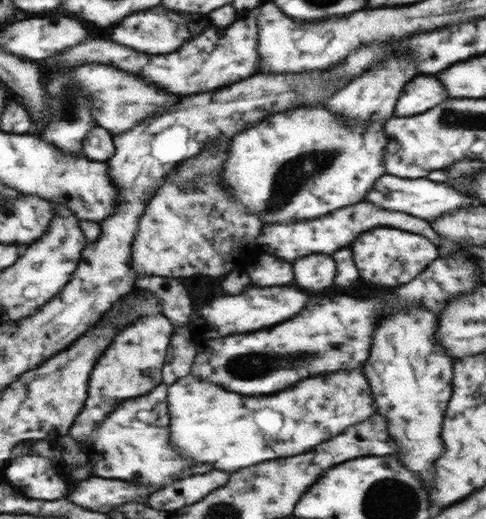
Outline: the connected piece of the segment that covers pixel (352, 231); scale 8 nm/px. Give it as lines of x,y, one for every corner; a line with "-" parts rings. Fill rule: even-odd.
357,203
339,208
333,211
331,215
319,217
319,219
302,219
301,221
292,221
291,223
279,223
271,229
267,229
261,237
261,243
265,247
279,247
279,257
283,257
285,261
295,261
299,257
305,255
313,255
313,253
325,253
331,255
341,247
347,247
359,233
373,229
373,227
395,227
401,231
411,231
417,235
427,235
427,239
431,239
431,243
439,245
439,239
435,235
435,231
431,231
431,227
427,225
427,221
423,219
415,219
411,215
399,213
399,211
389,211
387,209
375,209
373,204

